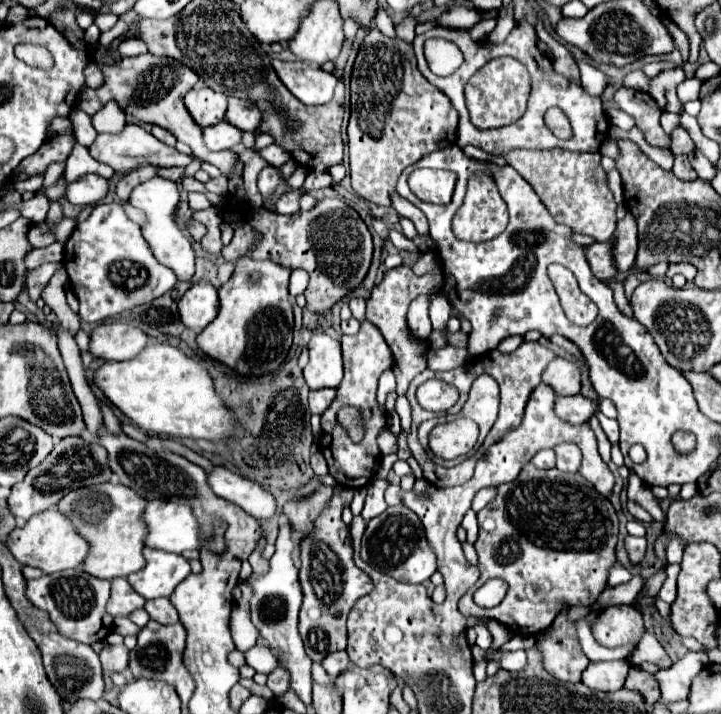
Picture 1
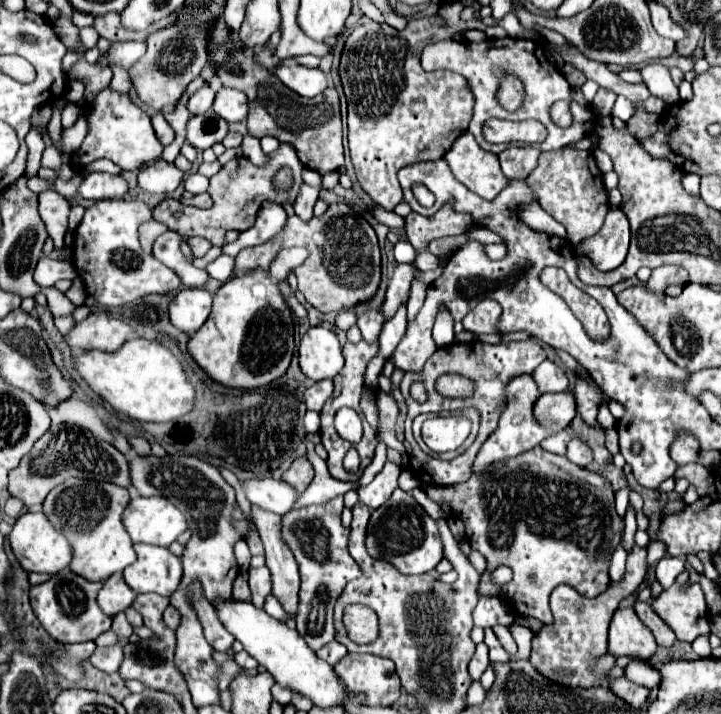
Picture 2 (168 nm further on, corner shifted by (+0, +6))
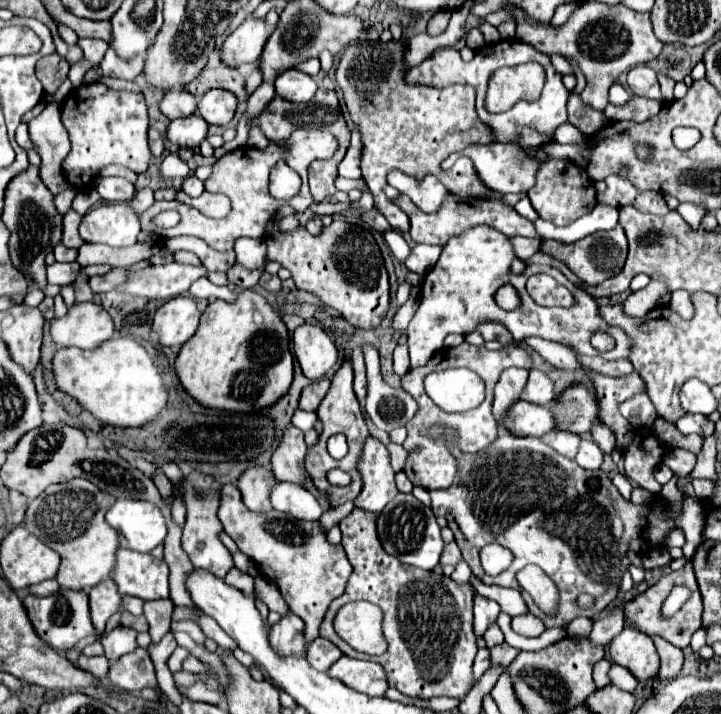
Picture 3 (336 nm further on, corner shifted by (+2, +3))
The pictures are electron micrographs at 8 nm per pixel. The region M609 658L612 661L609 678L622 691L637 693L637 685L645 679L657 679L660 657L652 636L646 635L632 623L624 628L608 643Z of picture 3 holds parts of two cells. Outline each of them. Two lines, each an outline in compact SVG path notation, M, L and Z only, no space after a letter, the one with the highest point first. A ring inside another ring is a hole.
M626 622L624 628L608 643L608 648L610 661L630 669L641 684L651 677L657 679L660 657L652 636L646 635L632 623Z
M612 663L609 670L609 678L612 684L622 689L622 691L637 693L637 685L641 686L641 682L634 673L631 673L630 669L627 667L622 667L622 665L617 665L617 663Z

